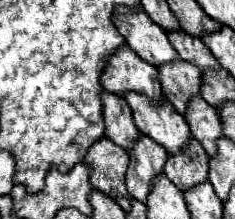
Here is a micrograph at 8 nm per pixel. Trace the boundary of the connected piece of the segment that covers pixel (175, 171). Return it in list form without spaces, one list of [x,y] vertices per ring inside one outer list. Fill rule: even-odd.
[[[190,141],[190,145],[182,149],[182,153],[176,153],[174,157],[168,155],[164,175],[180,191],[204,183],[208,179],[208,155],[202,145],[198,145],[198,141]]]

